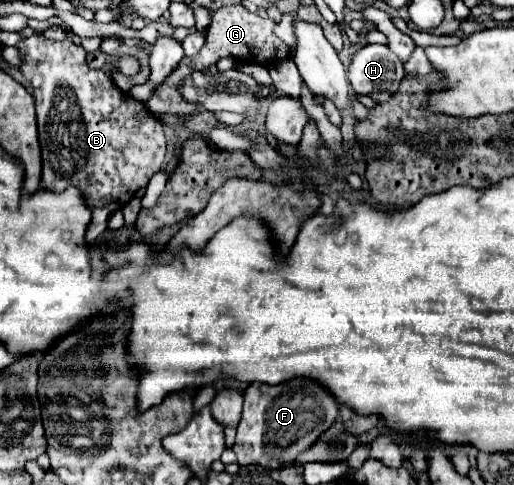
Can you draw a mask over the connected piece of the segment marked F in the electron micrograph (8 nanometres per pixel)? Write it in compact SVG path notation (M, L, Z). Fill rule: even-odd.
M293 377L279 385L251 383L245 393L243 415L237 425L237 439L231 447L239 465L259 463L269 469L291 465L299 451L305 451L315 439L327 431L339 415L337 399L317 381Z

